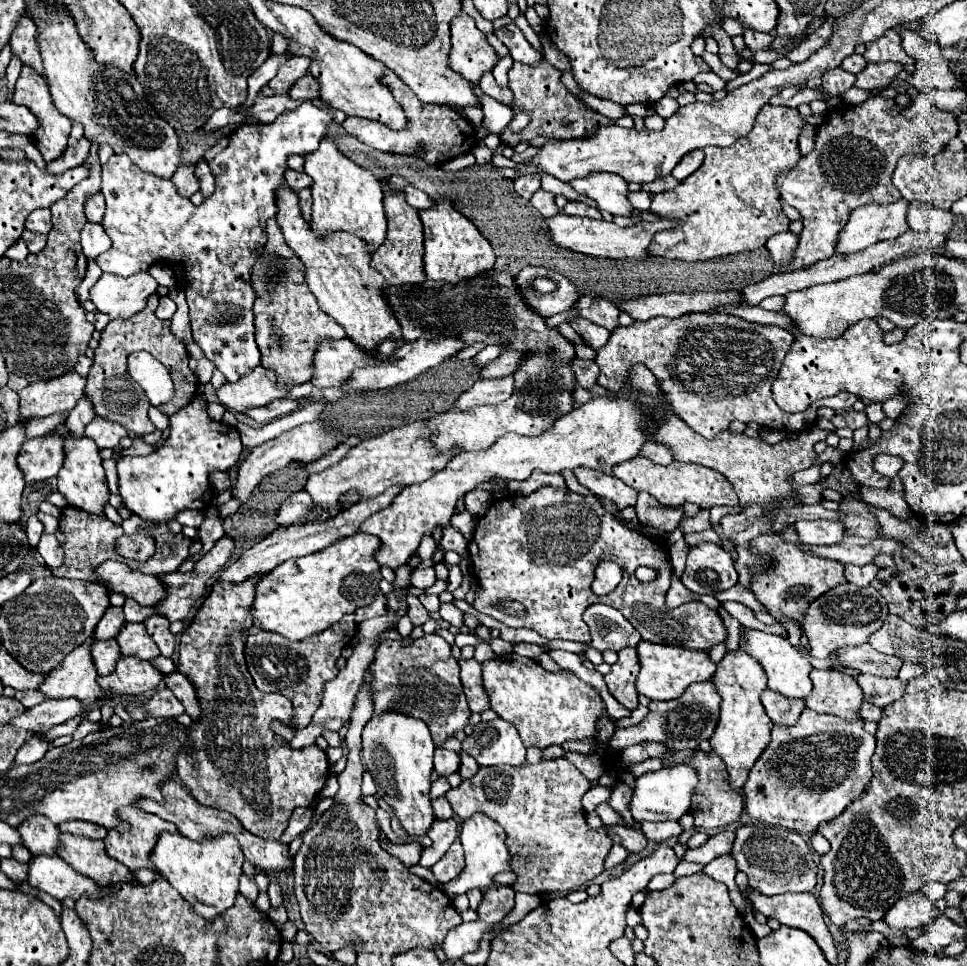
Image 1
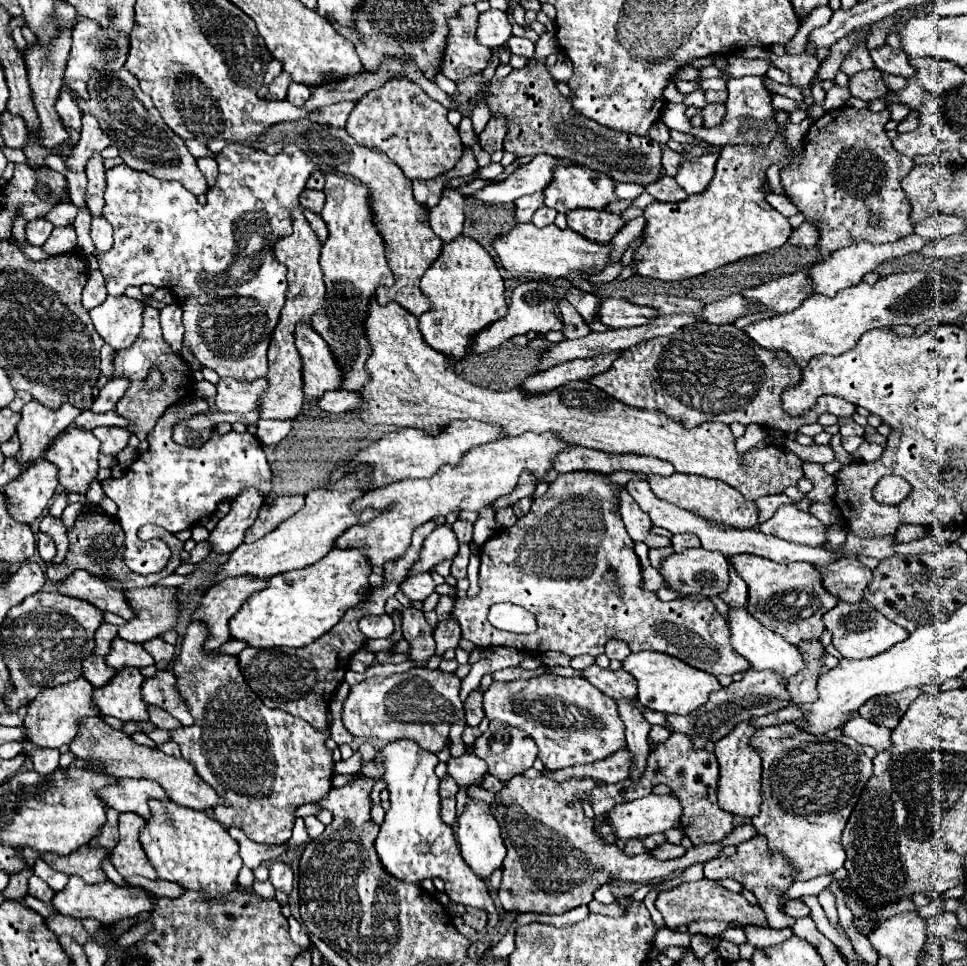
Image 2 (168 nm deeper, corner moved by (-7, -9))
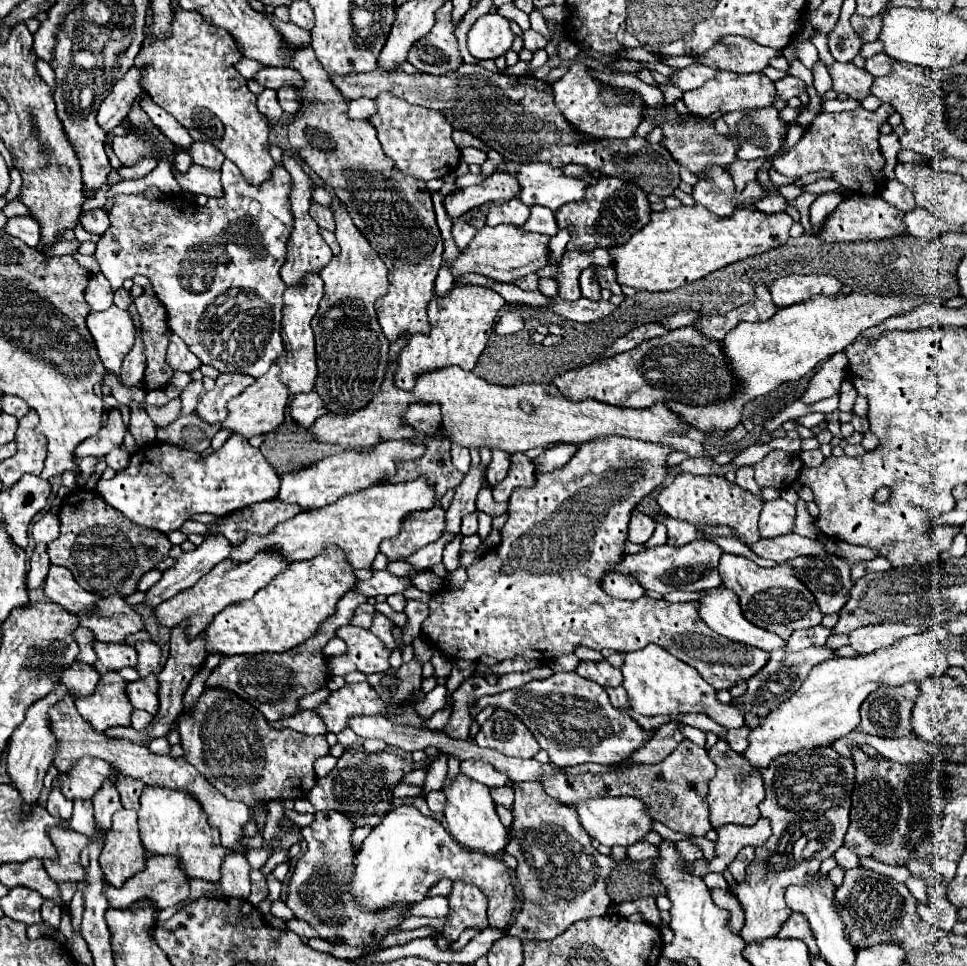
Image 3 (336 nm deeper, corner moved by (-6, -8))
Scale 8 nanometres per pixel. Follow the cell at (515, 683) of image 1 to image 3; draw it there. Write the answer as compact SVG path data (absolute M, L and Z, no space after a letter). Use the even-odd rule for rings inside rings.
M556 673L542 681L530 681L520 689L510 689L510 691L504 691L498 695L486 695L486 697L478 699L478 703L474 703L474 707L470 707L470 713L476 717L488 705L506 709L506 711L514 713L518 719L522 719L524 725L532 731L532 735L540 743L540 747L548 751L550 761L558 767L574 767L574 765L582 765L582 763L600 763L600 765L620 763L620 761L626 761L634 751L638 751L638 747L642 747L642 743L646 743L646 739L650 739L650 735L654 735L654 729L646 731L644 727L640 727L640 723L630 719L630 715L612 707L604 687L600 687L594 681L582 679L578 673Z

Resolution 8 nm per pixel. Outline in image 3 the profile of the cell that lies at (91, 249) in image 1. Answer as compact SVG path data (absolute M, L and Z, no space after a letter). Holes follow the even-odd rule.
M92 209L92 211L82 213L80 223L88 233L96 233L96 235L102 235L106 231L106 227L110 225L108 223L108 213L104 209Z

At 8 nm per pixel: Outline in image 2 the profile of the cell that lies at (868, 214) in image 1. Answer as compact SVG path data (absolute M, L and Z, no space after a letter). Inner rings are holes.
M909 234L905 238L899 238L895 242L885 242L885 244L871 244L867 240L861 240L861 242L855 242L847 248L839 248L831 254L831 258L827 262L821 262L817 264L815 268L811 268L811 278L813 278L813 284L815 284L815 292L817 294L827 294L827 296L835 296L839 290L843 288L849 288L849 286L855 286L861 282L861 278L867 274L867 272L873 272L879 264L883 264L885 260L893 260L893 258L899 258L903 254L909 254L909 252L917 252L919 248L923 248L927 244L927 240L923 240L921 236L917 234Z

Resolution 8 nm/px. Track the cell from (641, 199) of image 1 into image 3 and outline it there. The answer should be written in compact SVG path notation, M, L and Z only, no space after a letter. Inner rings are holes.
M594 249L594 251L566 251L560 265L558 265L558 297L566 301L576 301L580 299L580 285L578 277L580 273L590 267L590 265L612 266L608 249Z

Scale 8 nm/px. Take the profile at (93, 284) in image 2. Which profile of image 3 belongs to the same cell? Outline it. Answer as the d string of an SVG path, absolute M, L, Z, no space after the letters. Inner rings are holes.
M102 273L92 275L88 289L86 289L86 303L92 307L92 311L110 309L114 305L112 297L114 297L114 291L112 291L108 279Z

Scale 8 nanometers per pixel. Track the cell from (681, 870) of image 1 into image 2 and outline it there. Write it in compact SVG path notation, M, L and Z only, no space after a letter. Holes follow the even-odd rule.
M753 836L751 840L743 842L737 846L735 856L727 858L727 860L707 860L705 864L705 878L707 880L723 880L723 878L733 878L737 882L743 884L743 888L747 888L749 892L755 894L755 898L759 900L759 906L763 908L767 922L771 928L787 928L791 927L795 919L788 914L783 914L779 908L779 898L785 896L785 892L789 890L789 886L795 882L791 880L791 868L787 868L787 864L783 864L783 860L779 860L779 856L775 856L775 852L771 852L767 838L765 836Z

